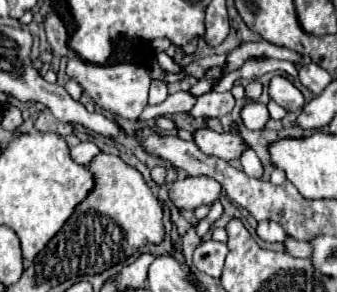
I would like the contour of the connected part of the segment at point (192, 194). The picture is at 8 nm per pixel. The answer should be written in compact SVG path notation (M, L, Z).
M185 177L177 179L169 187L169 199L179 209L197 209L201 205L213 205L219 199L221 185L211 177Z

